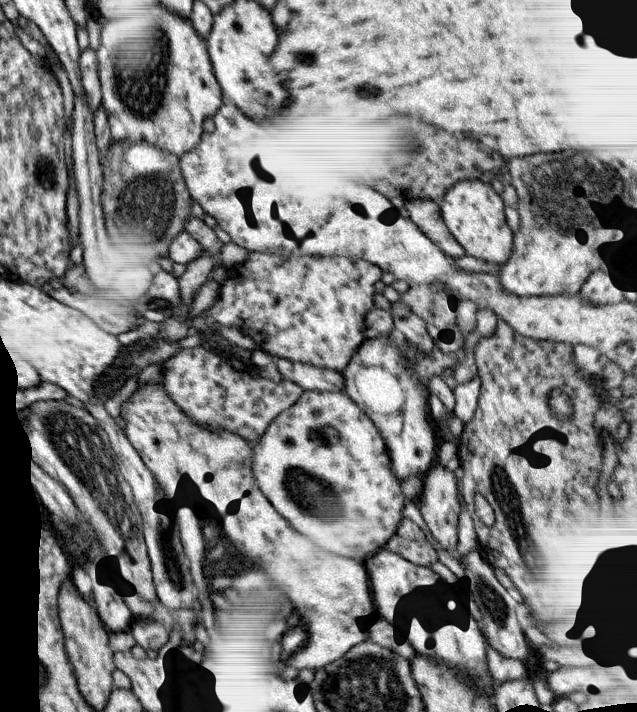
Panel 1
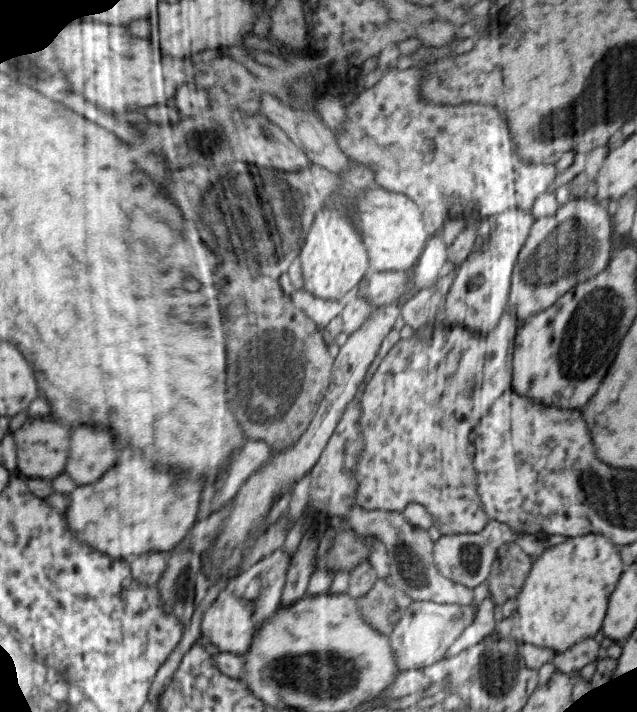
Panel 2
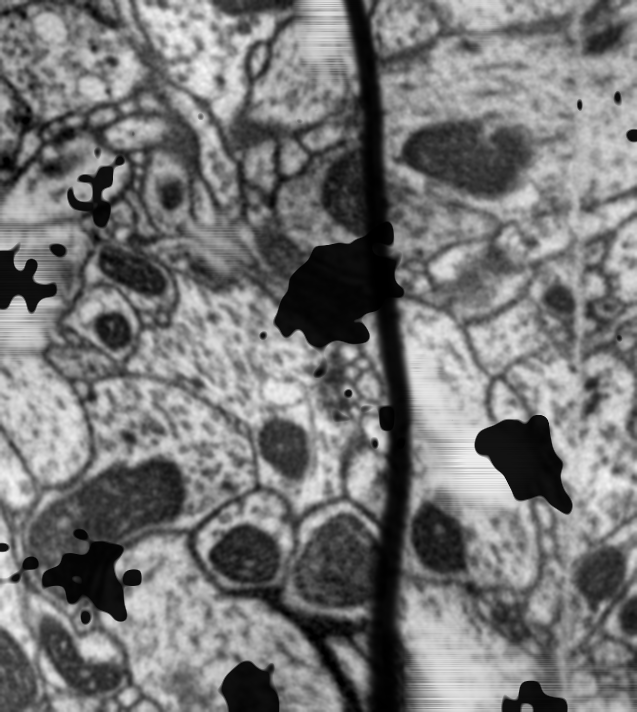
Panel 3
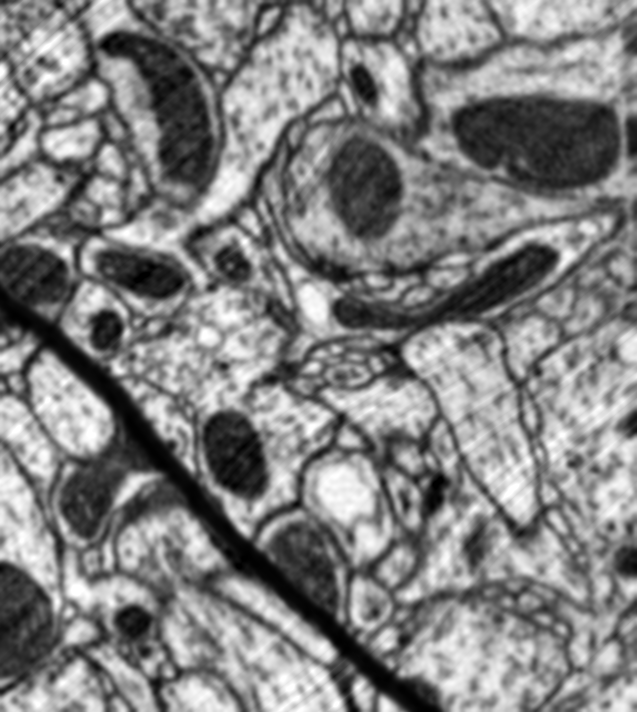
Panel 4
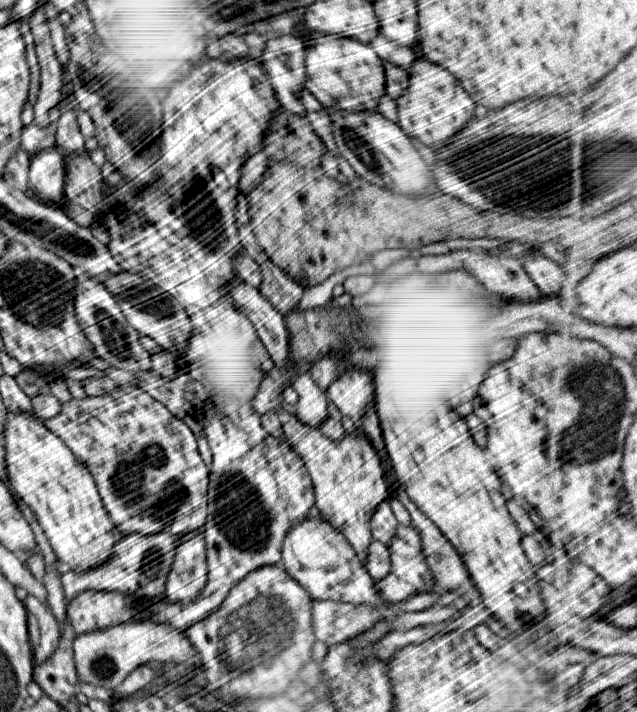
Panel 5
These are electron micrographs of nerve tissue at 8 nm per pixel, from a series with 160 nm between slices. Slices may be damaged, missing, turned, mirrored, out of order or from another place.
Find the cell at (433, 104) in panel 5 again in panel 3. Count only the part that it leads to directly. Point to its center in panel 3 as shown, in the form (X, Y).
(395, 25)

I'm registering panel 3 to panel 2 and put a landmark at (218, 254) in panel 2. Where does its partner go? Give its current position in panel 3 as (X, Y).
(465, 226)

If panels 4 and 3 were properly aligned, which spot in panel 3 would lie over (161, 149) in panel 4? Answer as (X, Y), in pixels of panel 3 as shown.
(157, 166)

